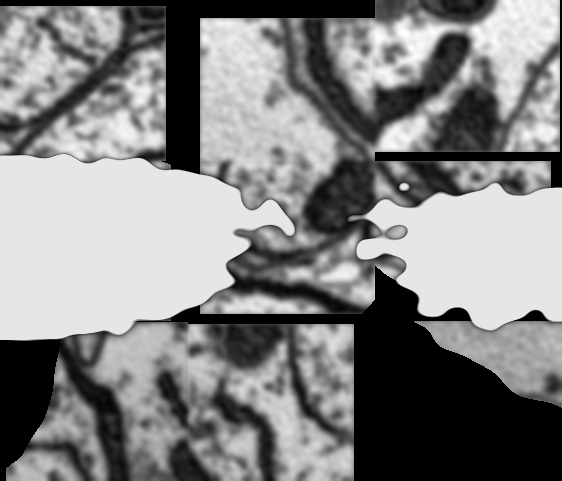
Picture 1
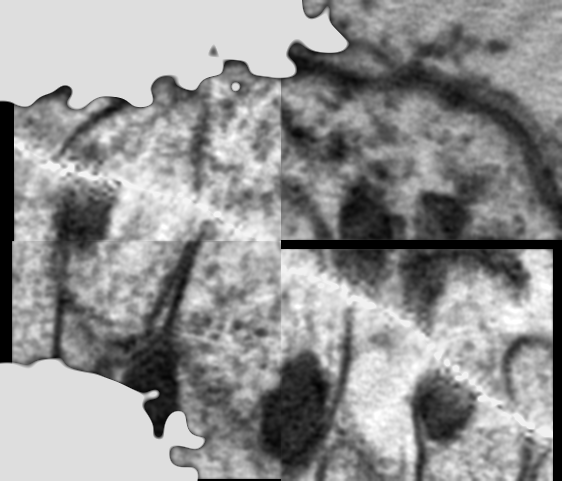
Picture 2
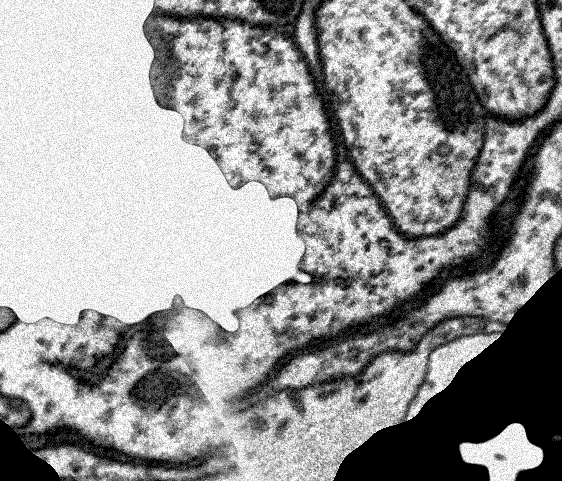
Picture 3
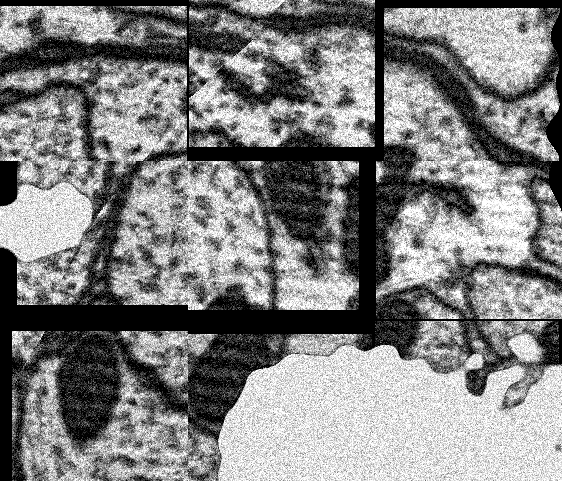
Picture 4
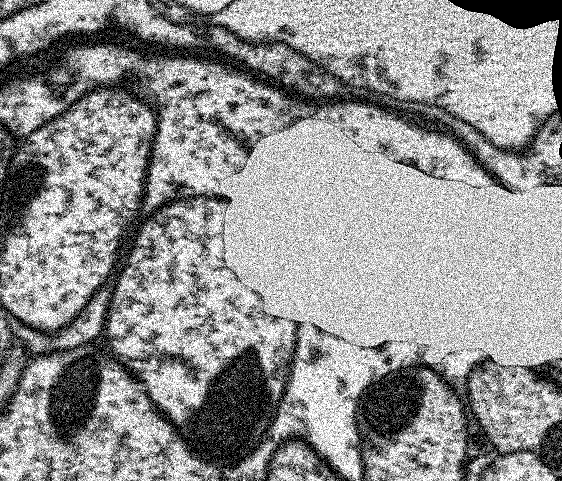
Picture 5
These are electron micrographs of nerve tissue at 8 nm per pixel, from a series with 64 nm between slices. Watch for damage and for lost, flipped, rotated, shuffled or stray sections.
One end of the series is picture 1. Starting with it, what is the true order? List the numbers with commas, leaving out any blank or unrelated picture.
1, 4, 2, 3, 5

